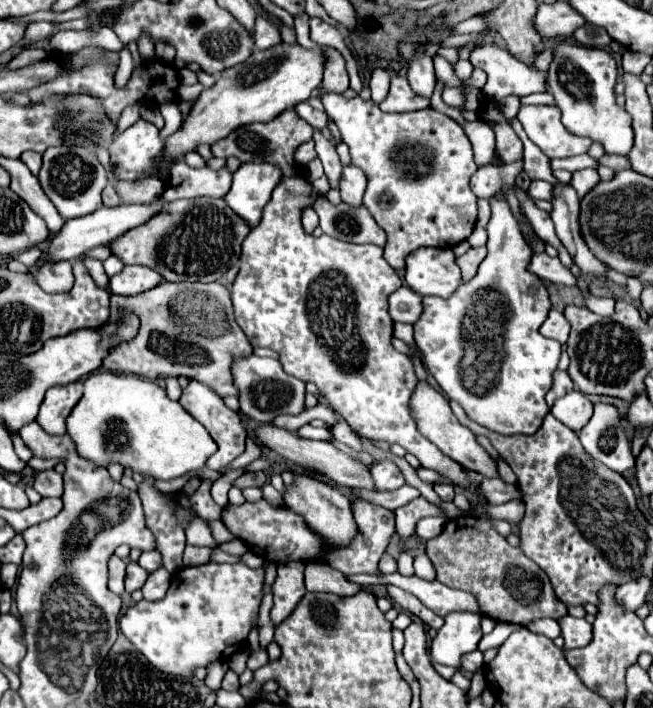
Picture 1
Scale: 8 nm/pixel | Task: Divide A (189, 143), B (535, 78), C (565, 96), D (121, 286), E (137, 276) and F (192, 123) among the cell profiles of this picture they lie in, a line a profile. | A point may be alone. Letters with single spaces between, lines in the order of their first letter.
A F
B
C
D E

